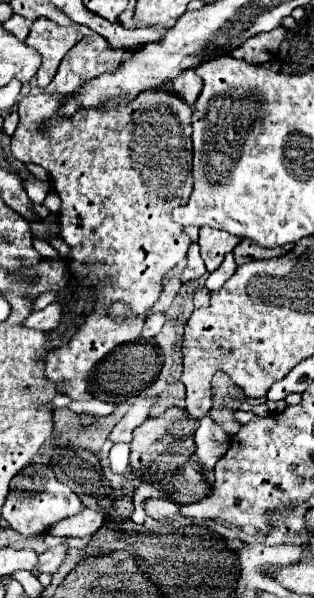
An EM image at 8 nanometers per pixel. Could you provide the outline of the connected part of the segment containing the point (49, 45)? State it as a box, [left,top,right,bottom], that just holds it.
[24,18,82,88]

